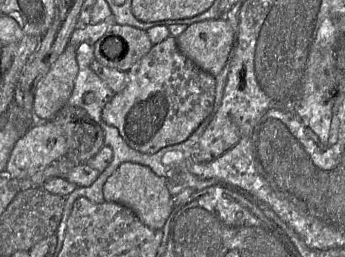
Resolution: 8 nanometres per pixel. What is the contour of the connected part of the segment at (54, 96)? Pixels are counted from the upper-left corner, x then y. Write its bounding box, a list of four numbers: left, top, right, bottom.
[33,43,77,121]

